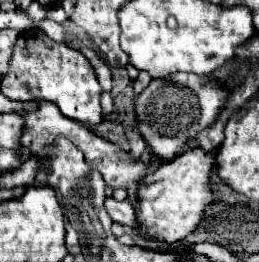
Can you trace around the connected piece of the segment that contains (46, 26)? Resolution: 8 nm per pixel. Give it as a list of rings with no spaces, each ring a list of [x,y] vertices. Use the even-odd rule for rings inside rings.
[[[45,18],[41,24],[40,29],[47,34],[51,39],[59,43],[65,43],[65,29],[61,24]]]

